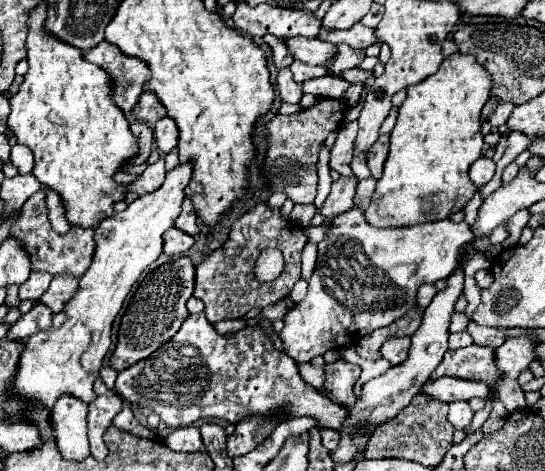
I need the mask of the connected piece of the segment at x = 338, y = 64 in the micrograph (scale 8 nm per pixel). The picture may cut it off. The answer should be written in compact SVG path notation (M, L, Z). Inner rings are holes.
M339 44L337 48L339 48L339 54L335 56L335 60L331 60L331 66L329 66L329 74L333 76L339 76L343 70L355 68L365 58L363 50L355 50L347 44Z

